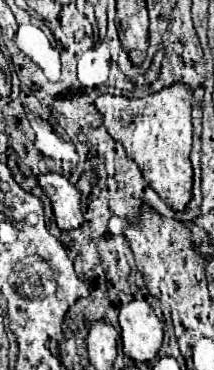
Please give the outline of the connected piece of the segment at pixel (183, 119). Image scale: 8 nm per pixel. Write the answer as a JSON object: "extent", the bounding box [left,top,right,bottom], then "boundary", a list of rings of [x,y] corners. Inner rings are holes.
{"extent":[95,84,193,212],"boundary":[[[173,84],[159,94],[141,100],[109,98],[109,94],[95,100],[95,108],[101,112],[103,126],[109,136],[125,148],[127,156],[139,166],[143,178],[159,194],[159,198],[179,212],[183,212],[193,198],[193,168],[189,162],[193,136],[191,98],[193,96],[185,84]]]}

